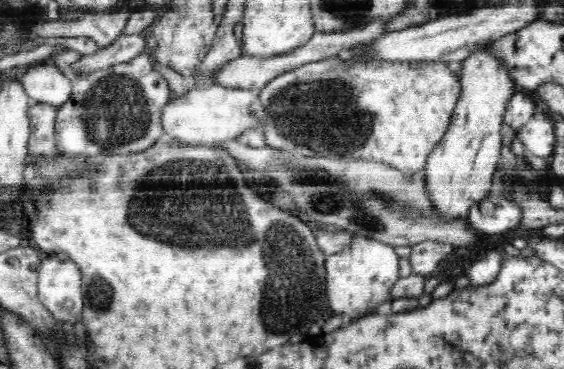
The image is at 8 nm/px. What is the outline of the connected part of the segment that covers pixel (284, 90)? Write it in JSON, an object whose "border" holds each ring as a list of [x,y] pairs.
{"border":[[[379,38],[373,43],[359,43],[342,54],[300,65],[269,81],[258,95],[265,109],[265,122],[260,130],[265,134],[267,145],[281,145],[277,149],[295,149],[301,151],[297,155],[307,157],[381,159],[384,164],[403,173],[423,170],[429,154],[449,129],[450,118],[460,96],[460,79],[455,66],[443,61],[387,62],[377,59],[377,41]]]}

